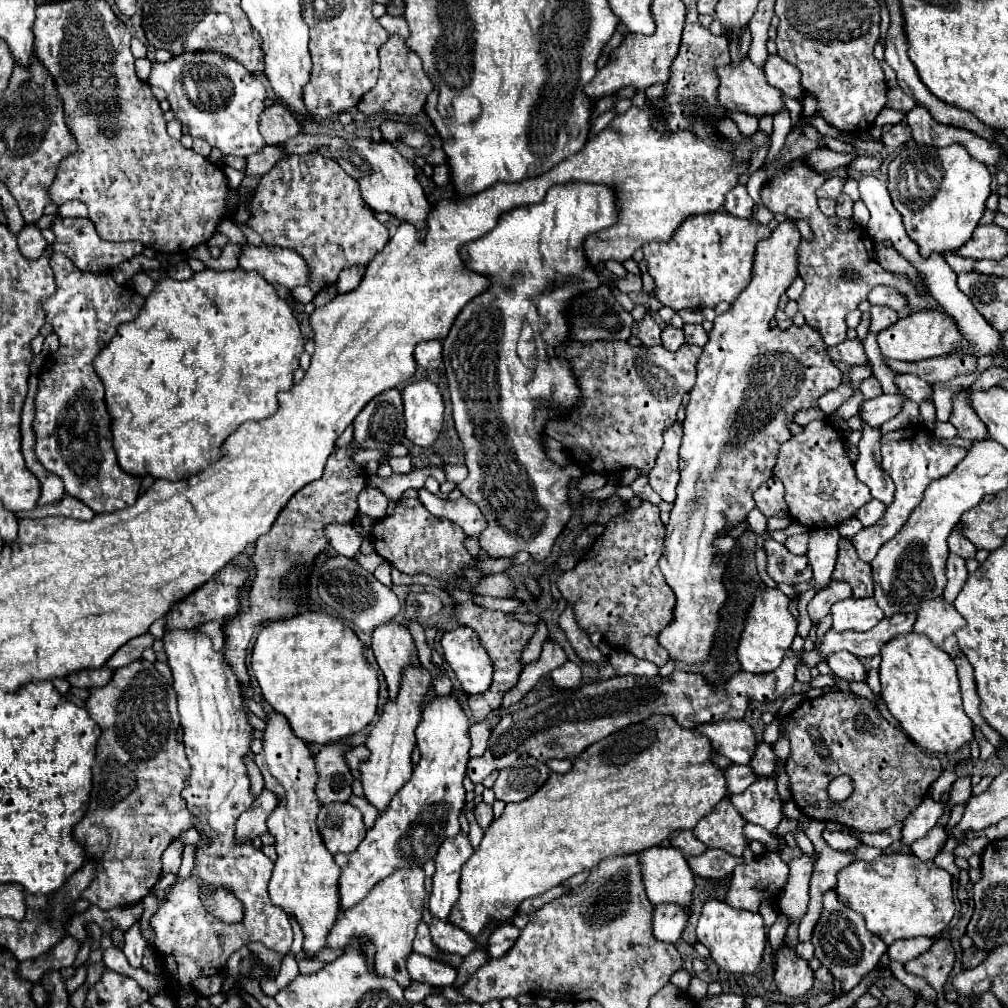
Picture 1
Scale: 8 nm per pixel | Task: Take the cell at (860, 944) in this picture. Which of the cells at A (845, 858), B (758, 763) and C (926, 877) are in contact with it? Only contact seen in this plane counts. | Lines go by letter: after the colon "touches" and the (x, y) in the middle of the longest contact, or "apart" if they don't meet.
A: touches (819, 912)
B: apart
C: touches (861, 915)

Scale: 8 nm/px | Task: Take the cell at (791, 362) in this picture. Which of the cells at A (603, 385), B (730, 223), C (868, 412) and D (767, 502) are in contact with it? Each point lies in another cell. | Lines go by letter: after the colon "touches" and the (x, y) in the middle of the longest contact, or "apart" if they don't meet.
A: touches (696, 371)
B: touches (752, 267)
C: apart
D: touches (759, 487)

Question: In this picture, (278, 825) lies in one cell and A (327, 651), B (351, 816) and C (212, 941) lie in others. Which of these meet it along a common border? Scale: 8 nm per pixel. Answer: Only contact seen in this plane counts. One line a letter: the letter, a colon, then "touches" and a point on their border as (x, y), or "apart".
A: touches (289, 725)
B: touches (320, 833)
C: touches (269, 894)

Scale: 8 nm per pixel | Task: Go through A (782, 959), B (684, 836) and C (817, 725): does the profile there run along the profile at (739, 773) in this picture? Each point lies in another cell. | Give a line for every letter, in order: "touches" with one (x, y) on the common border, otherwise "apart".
A: apart
B: apart
C: apart

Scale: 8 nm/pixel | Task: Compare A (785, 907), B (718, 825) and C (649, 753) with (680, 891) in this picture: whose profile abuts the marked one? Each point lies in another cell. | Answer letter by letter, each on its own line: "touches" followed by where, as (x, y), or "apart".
A: apart
B: apart
C: touches (649, 848)

